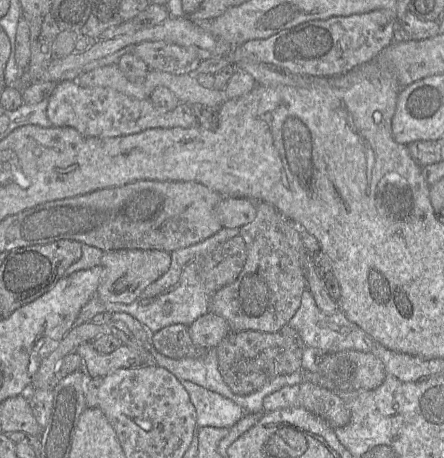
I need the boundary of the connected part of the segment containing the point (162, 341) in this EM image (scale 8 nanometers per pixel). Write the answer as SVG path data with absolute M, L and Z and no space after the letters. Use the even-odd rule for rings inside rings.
M173 324L150 334L151 345L162 355L172 358L198 358L207 349L193 344L189 327L184 324Z

